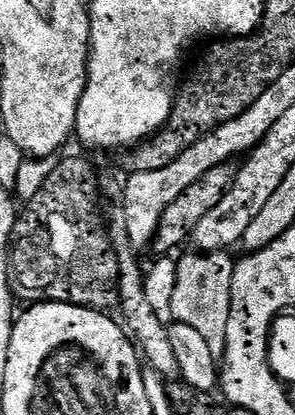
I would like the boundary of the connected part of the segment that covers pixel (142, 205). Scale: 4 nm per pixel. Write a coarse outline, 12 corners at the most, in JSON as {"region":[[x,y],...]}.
{"region":[[196,143],[162,170],[131,173],[122,190],[127,236],[155,239],[170,203],[208,168],[188,168]]}

